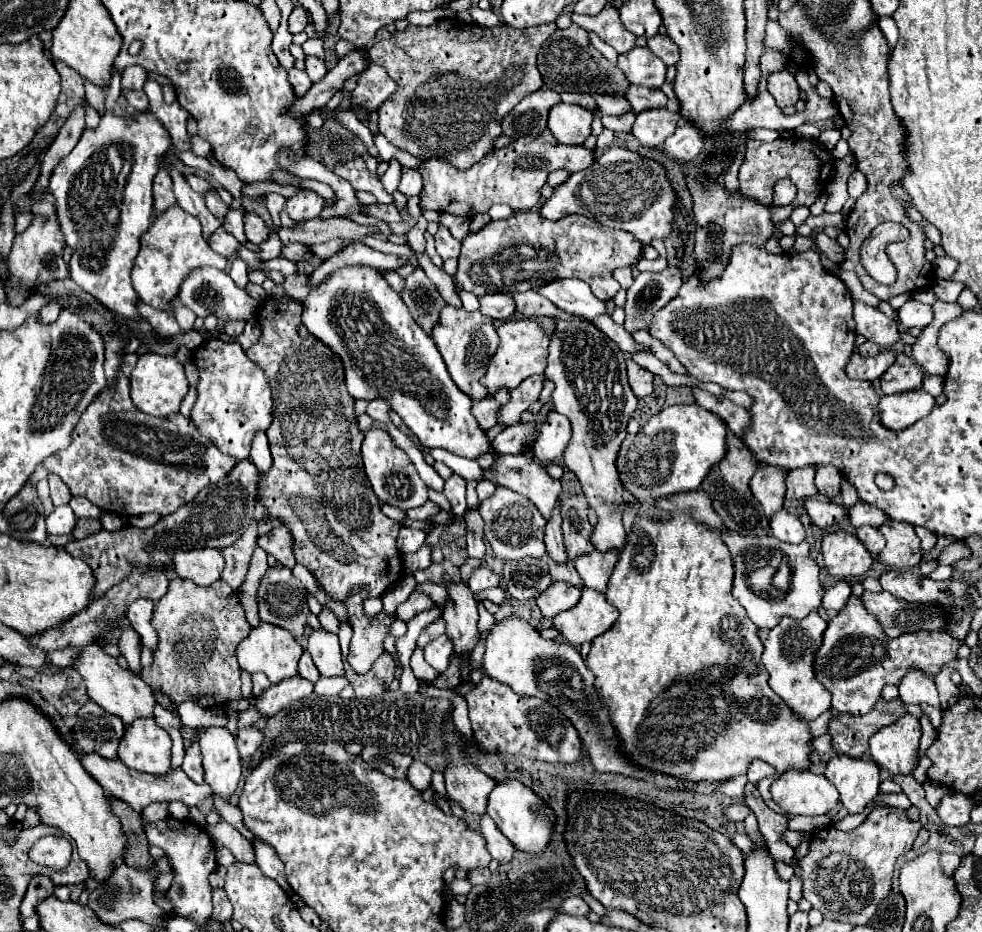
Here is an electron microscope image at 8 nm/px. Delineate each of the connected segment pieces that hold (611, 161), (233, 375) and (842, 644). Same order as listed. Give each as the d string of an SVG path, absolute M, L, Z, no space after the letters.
M609 148L595 164L583 172L569 176L565 184L555 188L553 196L539 210L547 220L561 220L567 214L581 214L607 228L631 232L643 246L651 240L667 240L673 234L677 192L667 178L667 170L655 160L643 160L637 152L625 148Z
M205 340L197 350L193 350L193 360L199 370L199 396L191 412L191 420L223 454L237 460L249 458L255 434L265 432L273 422L271 390L265 382L263 370L255 368L237 342L225 340Z
M851 594L845 608L829 622L827 632L823 634L823 644L815 658L815 672L823 686L833 694L833 710L859 716L873 710L887 684L899 686L911 670L921 670L925 676L935 678L943 666L957 656L959 646L961 642L945 632L917 632L887 638L877 618L863 606L861 596Z

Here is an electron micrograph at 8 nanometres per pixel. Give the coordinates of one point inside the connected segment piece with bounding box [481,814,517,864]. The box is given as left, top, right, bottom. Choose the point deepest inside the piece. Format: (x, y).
(501, 849)

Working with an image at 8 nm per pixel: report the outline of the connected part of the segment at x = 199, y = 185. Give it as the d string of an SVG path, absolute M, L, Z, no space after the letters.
M187 176L187 182L189 182L191 188L193 188L195 192L199 192L201 196L205 196L205 192L213 190L213 184L207 182L207 180L203 180L203 178L199 178L199 176Z

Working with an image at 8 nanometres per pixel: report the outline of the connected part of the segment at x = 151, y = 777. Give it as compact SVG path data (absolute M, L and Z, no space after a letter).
M81 752L79 760L81 760L83 768L103 786L105 792L109 792L115 798L125 800L133 810L145 810L153 802L171 802L171 800L179 800L187 806L195 806L195 804L201 804L203 800L213 798L211 788L207 784L191 782L181 768L177 768L169 774L143 774L143 772L133 772L131 768L125 768L125 764L119 760L103 758L97 752L89 752L89 754Z

